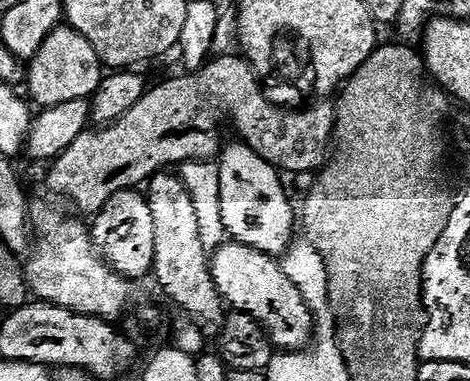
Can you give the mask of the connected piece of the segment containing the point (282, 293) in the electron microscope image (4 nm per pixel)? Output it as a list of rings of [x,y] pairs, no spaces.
[[[224,242],[210,257],[211,273],[217,290],[232,309],[249,314],[260,324],[279,350],[303,350],[313,340],[313,313],[304,303],[293,282],[283,272],[278,259],[244,244]]]

